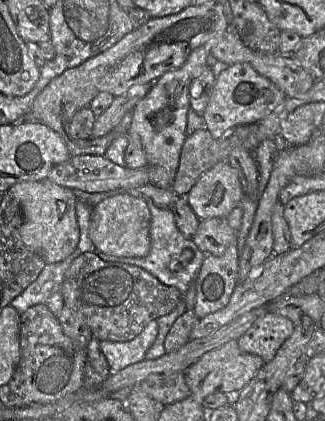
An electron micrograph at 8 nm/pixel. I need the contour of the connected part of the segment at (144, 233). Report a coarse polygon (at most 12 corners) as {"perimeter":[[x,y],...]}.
{"perimeter":[[127,193],[93,208],[89,237],[104,254],[143,258],[151,213]]}

